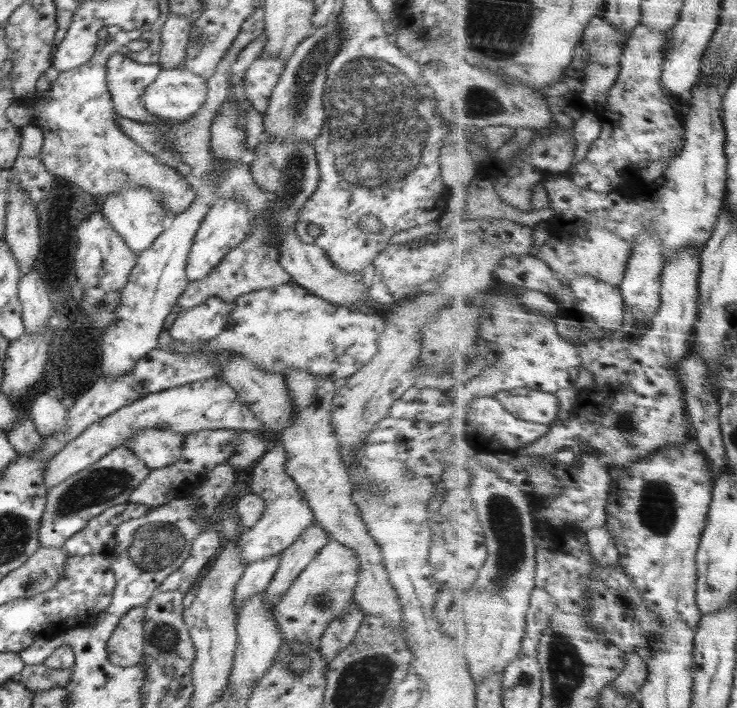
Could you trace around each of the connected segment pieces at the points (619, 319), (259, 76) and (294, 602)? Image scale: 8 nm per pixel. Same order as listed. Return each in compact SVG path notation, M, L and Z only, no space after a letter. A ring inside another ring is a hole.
M591 274L573 280L572 287L580 299L580 308L604 330L613 332L625 325L625 298L621 286L604 282Z
M258 57L244 73L244 92L252 108L261 115L268 110L268 103L274 85L284 72L285 64L280 58Z
M330 540L319 549L316 558L296 577L273 609L284 641L319 648L328 625L350 609L355 598L359 568L357 554L337 540Z

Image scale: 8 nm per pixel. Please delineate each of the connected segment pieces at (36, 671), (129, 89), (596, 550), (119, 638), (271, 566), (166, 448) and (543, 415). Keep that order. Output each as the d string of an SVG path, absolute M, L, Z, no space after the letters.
M44 664L28 665L15 679L32 692L36 692L49 688L65 688L72 673L73 669L52 669Z
M114 53L110 55L107 60L107 73L106 84L111 94L111 99L114 105L114 111L122 118L128 120L134 120L134 122L140 122L140 124L154 124L154 126L176 126L176 124L182 124L186 121L164 121L158 117L154 117L154 114L148 113L148 109L144 107L141 96L144 94L144 89L152 84L153 80L156 80L158 73L161 71L161 64L138 64L134 62L129 56Z
M604 525L602 528L593 528L587 536L591 545L591 553L597 562L595 568L606 568L620 563L621 552L619 545L609 526Z
M146 604L126 612L117 623L105 648L110 664L123 669L136 668L144 656Z
M275 554L264 560L248 564L240 577L236 588L236 615L240 612L240 607L244 605L244 601L252 594L262 593L270 584L276 569L280 562L280 555Z
M143 428L126 445L149 469L160 469L180 460L185 435L159 428Z
M530 387L504 390L495 398L510 412L530 422L551 425L562 412L562 404L556 394Z

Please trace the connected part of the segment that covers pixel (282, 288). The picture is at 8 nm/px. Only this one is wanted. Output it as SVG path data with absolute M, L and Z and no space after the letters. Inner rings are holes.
M292 283L244 293L235 298L230 326L210 340L211 350L235 352L266 372L287 374L287 368L307 370L326 380L351 377L361 366L372 360L378 352L378 339L385 327L382 314L368 314L350 310L321 299L304 287Z

